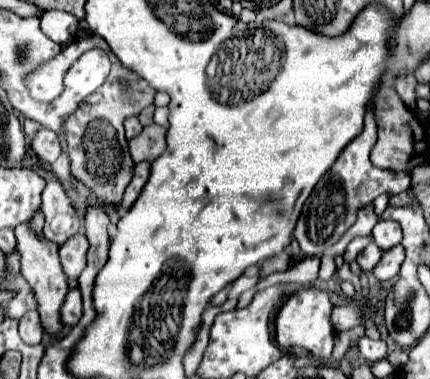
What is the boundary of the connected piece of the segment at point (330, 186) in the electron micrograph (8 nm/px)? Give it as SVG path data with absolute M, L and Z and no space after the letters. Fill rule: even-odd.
M370 102L366 106L366 116L364 116L364 130L360 136L356 136L336 158L332 168L320 178L320 182L314 186L310 198L306 200L300 220L294 228L294 238L298 240L300 248L310 254L318 256L322 254L328 246L336 244L340 236L354 224L356 212L374 202L376 196L382 192L390 194L400 194L408 190L411 186L411 173L392 172L376 168L370 162L370 150L376 144L376 118L374 118L374 104ZM348 204L348 208L346 208Z

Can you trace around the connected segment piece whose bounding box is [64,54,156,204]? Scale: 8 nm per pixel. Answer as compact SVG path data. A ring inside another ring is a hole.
M112 54L112 70L106 78L106 84L100 86L88 100L66 120L64 132L66 132L66 144L70 152L70 170L76 180L80 180L86 188L92 190L96 198L100 198L106 204L118 204L124 188L128 186L128 180L132 180L134 162L128 154L128 142L124 138L124 126L122 122L130 116L138 116L146 106L154 102L156 90L150 88L150 84L140 78L130 68L122 66L120 60ZM120 78L126 78L130 82L130 88L124 90L120 86Z

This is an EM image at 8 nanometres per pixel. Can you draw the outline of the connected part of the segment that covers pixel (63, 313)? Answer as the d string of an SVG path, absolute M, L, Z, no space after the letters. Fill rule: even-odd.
M70 288L70 292L66 294L66 300L60 308L60 318L66 326L76 326L82 318L82 296L78 288Z

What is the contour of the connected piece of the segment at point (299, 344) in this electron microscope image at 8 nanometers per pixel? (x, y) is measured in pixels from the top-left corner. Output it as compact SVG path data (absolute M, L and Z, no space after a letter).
M308 288L308 290L298 290L294 292L282 306L276 318L276 342L282 342L282 348L286 350L306 350L314 354L316 358L330 358L332 348L334 348L334 336L336 330L332 326L330 314L332 314L332 302L328 292Z

